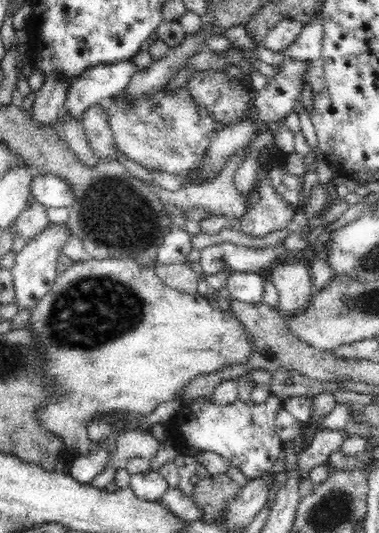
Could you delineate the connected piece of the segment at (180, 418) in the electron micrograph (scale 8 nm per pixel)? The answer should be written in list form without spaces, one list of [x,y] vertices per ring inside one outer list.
[[[270,394],[265,402],[247,403],[237,398],[233,403],[217,404],[211,397],[200,397],[186,402],[176,417],[168,424],[168,437],[191,446],[199,452],[211,451],[217,453],[233,467],[239,467],[248,477],[256,478],[268,471],[277,459],[284,445],[277,434],[277,414],[284,408],[285,399],[279,399]]]

